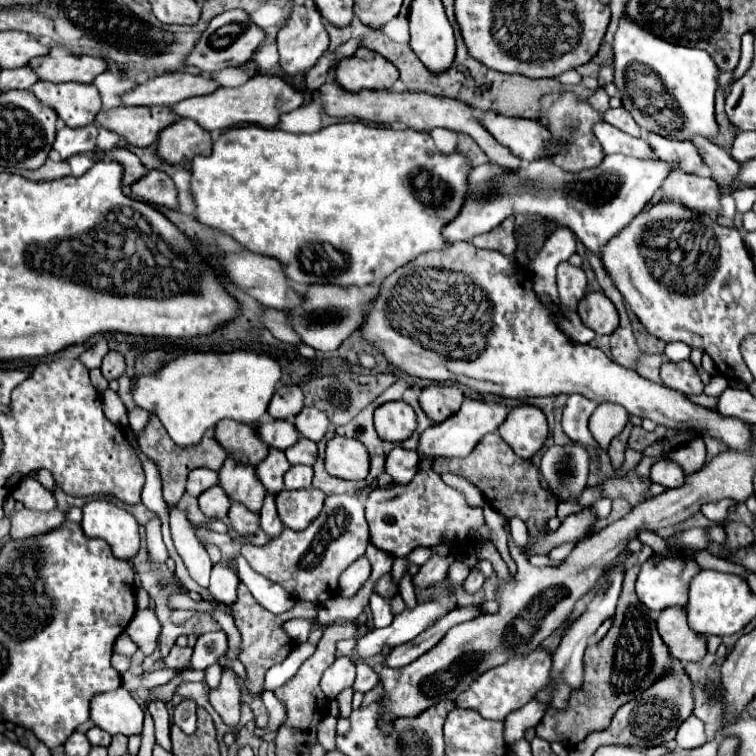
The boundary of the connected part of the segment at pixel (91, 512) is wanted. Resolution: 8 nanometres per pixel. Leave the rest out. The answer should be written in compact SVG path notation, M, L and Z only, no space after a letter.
M96 499L84 505L82 531L86 537L104 539L112 555L118 559L132 559L138 553L140 537L136 519L106 499Z

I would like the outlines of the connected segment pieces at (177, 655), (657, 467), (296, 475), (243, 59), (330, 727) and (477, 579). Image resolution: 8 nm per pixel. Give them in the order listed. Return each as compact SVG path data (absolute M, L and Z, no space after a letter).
M174 645L170 649L170 655L164 659L164 663L170 669L188 671L190 669L190 659L192 659L192 647L178 647L178 645Z
M664 457L664 459L660 459L660 461L656 461L652 465L650 481L658 483L658 485L662 485L666 489L672 489L672 487L678 487L680 483L684 483L684 473L682 473L678 463Z
M294 465L284 475L286 489L306 489L312 483L312 467L310 465Z
M230 9L220 15L216 15L208 29L200 35L198 45L188 55L186 63L194 65L200 71L214 71L224 67L242 67L248 63L248 59L256 53L256 49L264 43L266 33L256 23L248 21L248 13L244 9Z
M328 715L320 721L320 727L318 727L318 743L330 751L336 747L336 717Z
M474 569L474 571L468 575L468 579L462 583L462 587L466 589L466 593L476 593L476 591L482 587L482 583L484 583L482 571L480 571L480 569Z

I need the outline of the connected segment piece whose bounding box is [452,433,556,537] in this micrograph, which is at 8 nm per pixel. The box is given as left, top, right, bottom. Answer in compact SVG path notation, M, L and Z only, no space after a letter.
M498 433L486 435L468 459L452 459L452 473L468 479L472 485L476 485L488 505L496 511L500 511L506 517L518 517L526 523L528 533L532 537L540 535L546 529L548 519L556 515L556 503L548 499L548 491L542 489L540 479L538 479L538 469L532 465L532 461L520 459L504 439L500 439Z

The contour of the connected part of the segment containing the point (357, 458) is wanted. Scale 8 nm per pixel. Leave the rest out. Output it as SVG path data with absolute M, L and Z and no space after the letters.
M332 437L326 445L326 471L340 479L364 479L368 475L368 451L358 439Z

